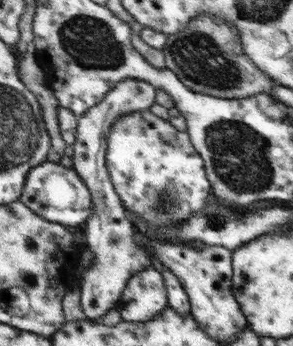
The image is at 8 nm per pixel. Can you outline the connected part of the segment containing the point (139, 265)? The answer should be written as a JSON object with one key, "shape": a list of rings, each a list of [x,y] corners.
{"shape":[[[128,79],[124,80],[122,83],[118,84],[116,88],[114,88],[113,91],[109,92],[109,95],[105,97],[104,102],[97,104],[95,108],[91,108],[88,112],[86,112],[85,115],[79,118],[79,128],[78,128],[78,136],[77,136],[77,143],[75,146],[75,152],[74,152],[74,162],[76,162],[76,169],[79,173],[81,173],[82,178],[86,181],[86,184],[88,184],[88,188],[92,190],[94,194],[94,204],[97,206],[94,207],[93,216],[87,221],[87,244],[86,247],[92,253],[94,253],[94,262],[92,262],[92,266],[84,272],[82,281],[80,284],[82,284],[83,288],[83,297],[82,297],[82,306],[84,306],[84,312],[90,316],[90,319],[97,320],[98,318],[102,316],[106,316],[109,314],[110,311],[114,310],[114,308],[118,308],[118,306],[121,304],[122,298],[125,296],[125,290],[128,288],[130,284],[130,279],[134,278],[134,275],[138,274],[139,272],[145,271],[148,268],[155,268],[158,266],[156,263],[156,260],[154,259],[154,254],[150,252],[148,248],[146,248],[145,244],[141,241],[141,235],[140,235],[140,228],[136,224],[136,221],[131,219],[129,217],[129,210],[125,207],[125,201],[122,200],[122,197],[120,196],[120,193],[117,191],[117,187],[114,184],[113,181],[113,174],[110,172],[109,168],[109,150],[110,150],[110,134],[113,134],[114,130],[114,123],[118,123],[118,119],[122,119],[122,115],[126,115],[126,113],[134,112],[134,111],[148,111],[154,104],[156,104],[156,96],[158,96],[158,90],[156,90],[156,87],[154,87],[150,82],[144,81],[144,80],[134,80],[134,79]]]}

